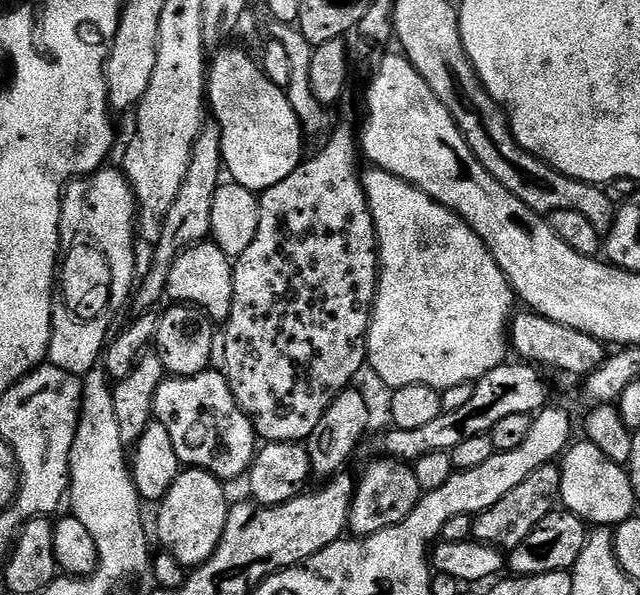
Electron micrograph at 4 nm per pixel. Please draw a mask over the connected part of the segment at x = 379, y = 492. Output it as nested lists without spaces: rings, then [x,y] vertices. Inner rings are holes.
[[[377,458],[358,475],[353,490],[353,501],[349,507],[348,531],[354,537],[370,536],[384,528],[393,528],[403,523],[415,510],[422,498],[419,478],[415,478],[412,467],[408,463],[392,458]]]

